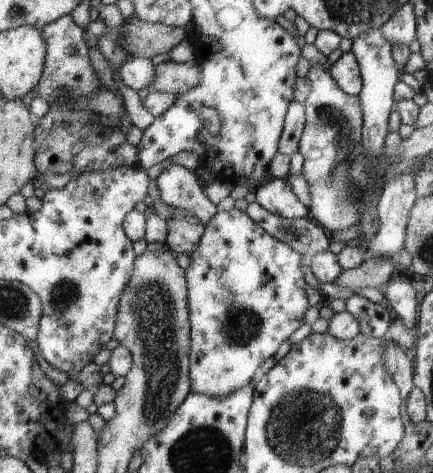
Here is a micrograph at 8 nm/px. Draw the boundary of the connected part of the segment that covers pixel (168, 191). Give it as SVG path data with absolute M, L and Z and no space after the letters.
M169 165L155 179L161 200L178 212L195 216L203 225L217 213L217 207L205 197L199 179L182 165Z

